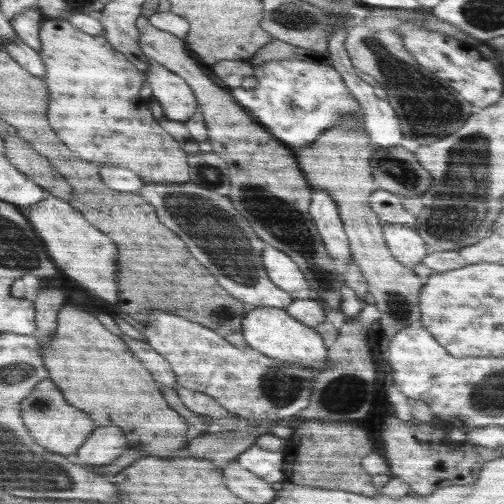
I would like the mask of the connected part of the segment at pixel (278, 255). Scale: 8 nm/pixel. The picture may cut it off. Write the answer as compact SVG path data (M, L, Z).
M265 245L261 254L268 278L293 299L310 299L311 288L300 267L284 252Z

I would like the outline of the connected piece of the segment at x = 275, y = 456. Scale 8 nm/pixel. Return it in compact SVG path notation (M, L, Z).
M253 445L235 460L242 468L253 472L271 485L286 480L283 450L268 451Z

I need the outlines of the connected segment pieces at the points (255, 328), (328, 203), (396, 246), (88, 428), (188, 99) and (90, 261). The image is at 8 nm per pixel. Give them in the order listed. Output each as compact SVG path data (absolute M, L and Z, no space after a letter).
M249 307L242 320L242 335L249 348L260 351L270 358L283 363L298 364L308 370L316 370L318 375L326 370L327 348L322 336L315 331L314 327L304 326L292 316L288 316L284 309Z
M316 188L311 192L309 213L315 222L326 252L340 263L340 267L351 260L351 248L345 233L342 219L339 217L336 201L328 196L325 188Z
M387 223L383 225L383 237L393 257L404 267L412 268L428 254L427 246L414 226Z
M44 380L19 404L22 420L28 427L34 442L44 450L69 457L78 452L86 438L95 429L93 418L83 410L72 406L60 394L61 390L50 380Z
M150 62L145 82L169 119L186 122L199 111L195 94L187 82L165 66Z
M48 194L44 200L32 204L25 210L25 214L39 238L44 240L46 250L50 252L52 262L64 272L66 276L80 282L84 289L88 289L111 304L116 304L119 299L119 290L116 280L114 280L114 264L116 264L116 245L107 234L96 230L92 224L84 220L81 212L74 210L74 207L64 199Z

